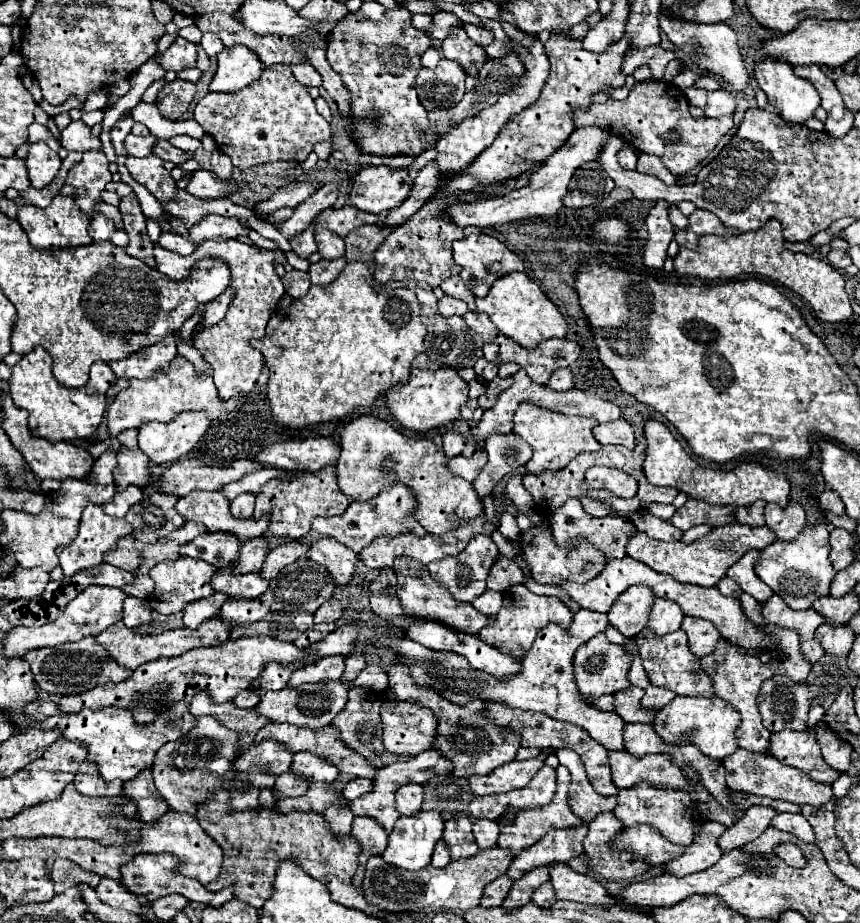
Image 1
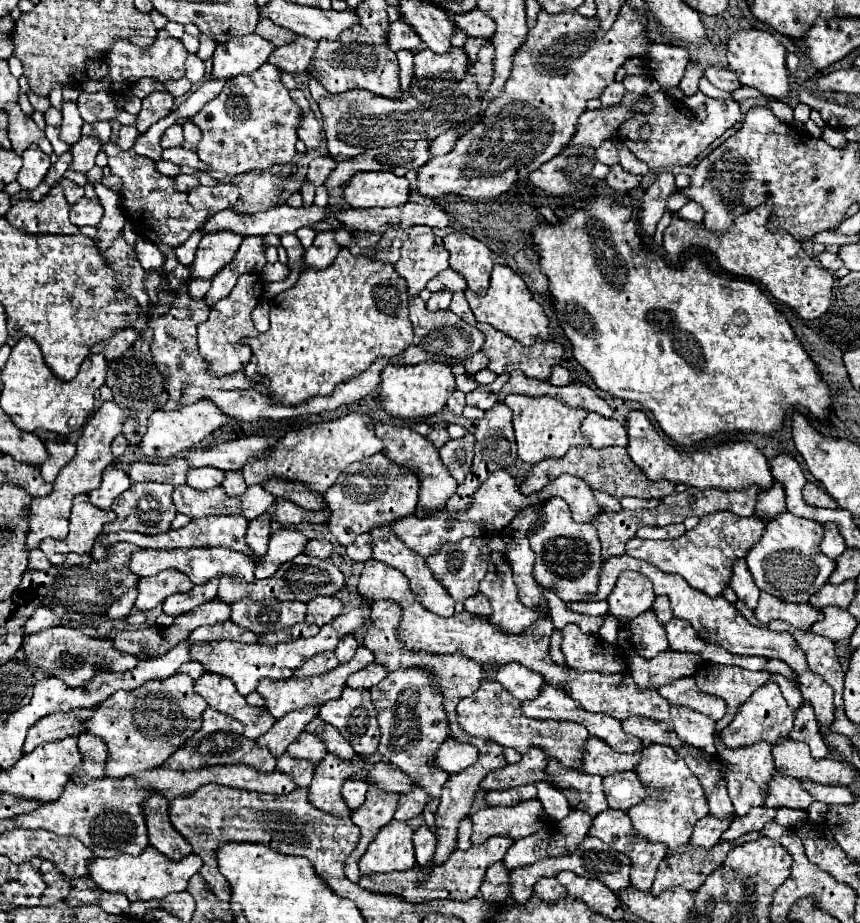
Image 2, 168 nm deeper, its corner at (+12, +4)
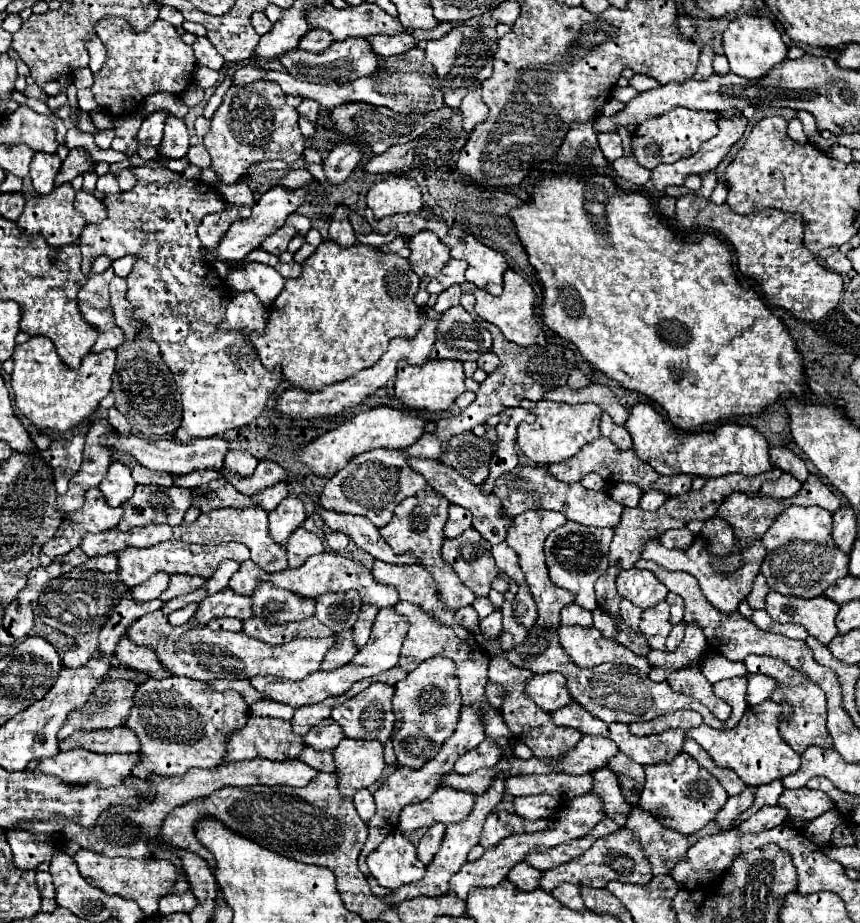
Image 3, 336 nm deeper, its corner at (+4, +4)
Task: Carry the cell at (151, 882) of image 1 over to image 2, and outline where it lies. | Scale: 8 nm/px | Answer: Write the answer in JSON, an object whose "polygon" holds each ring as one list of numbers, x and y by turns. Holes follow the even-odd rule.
{"polygon":[[150,846,138,856,120,854,114,858,92,858,88,862,88,870,90,870,90,878,102,890,122,892,128,896,130,902,136,902,136,900,160,900,172,892,186,890,190,878,199,872,202,864,202,859,193,853,175,862,168,860,168,856,162,856,162,852]]}

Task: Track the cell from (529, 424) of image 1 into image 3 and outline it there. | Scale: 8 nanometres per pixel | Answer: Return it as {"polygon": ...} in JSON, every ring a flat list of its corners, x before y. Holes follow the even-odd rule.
{"polygon":[[522,400,520,406,530,410,532,414,536,414,536,422,534,424,522,422,518,426,516,444,536,464,552,464,552,462,560,462,560,460,564,462,568,458,572,458,584,444,588,444,600,436,602,410,596,404,570,406,570,404,562,404,562,402,550,402,550,400,540,400,540,402]]}

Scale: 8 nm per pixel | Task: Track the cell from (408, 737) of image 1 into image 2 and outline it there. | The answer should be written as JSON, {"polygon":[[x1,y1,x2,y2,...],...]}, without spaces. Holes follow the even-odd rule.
{"polygon":[[422,668,396,670,371,688,370,694,382,732,378,752,386,760,396,764,402,772,406,772,412,780,416,780,416,786,424,788,430,794,432,802,424,808,424,820,426,826,436,834,436,804,440,802,440,790,448,780,448,774,434,768,434,754,450,732,446,724,446,712,440,702,442,698,432,690,432,676]]}

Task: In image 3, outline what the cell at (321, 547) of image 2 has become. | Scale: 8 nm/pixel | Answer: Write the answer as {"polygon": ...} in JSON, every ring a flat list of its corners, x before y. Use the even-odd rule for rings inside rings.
{"polygon":[[332,532,328,538,326,538,326,542,328,542,328,548,332,550,332,552,342,552,346,546,348,546,348,536,344,534,344,532]]}

